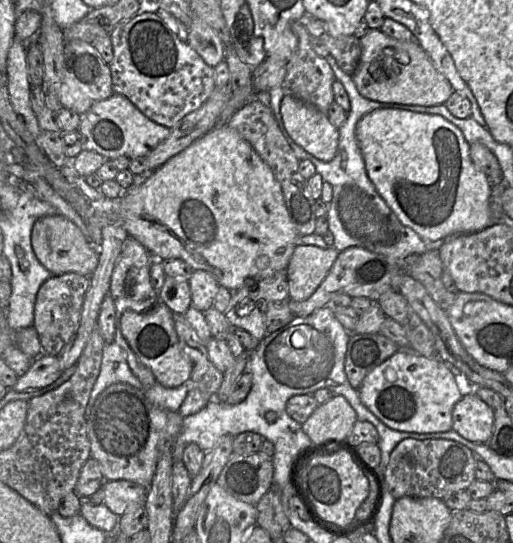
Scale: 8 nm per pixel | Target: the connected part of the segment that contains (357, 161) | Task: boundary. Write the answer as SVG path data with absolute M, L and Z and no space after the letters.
M330 54L325 59L330 65L336 80L343 84L350 101L347 118L338 128L338 151L340 151L340 155L330 165L323 165L316 161L320 172L323 169L325 182L328 182L333 188L333 197L329 203L327 214L329 231L334 236L333 247L339 253L349 247L362 247L385 256L399 268L405 268L414 264L418 257L428 250L428 245L414 230L400 222L376 191L367 176L364 159L355 135L356 124L364 115L375 109L398 109L398 106L364 98L358 92L352 76L342 71Z

